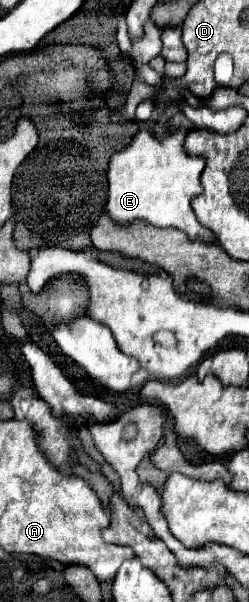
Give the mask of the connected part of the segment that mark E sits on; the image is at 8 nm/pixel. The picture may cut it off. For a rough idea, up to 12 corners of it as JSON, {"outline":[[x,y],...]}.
{"outline":[[194,124],[142,128],[110,158],[108,214],[214,244],[190,206],[204,160],[182,150]]}

